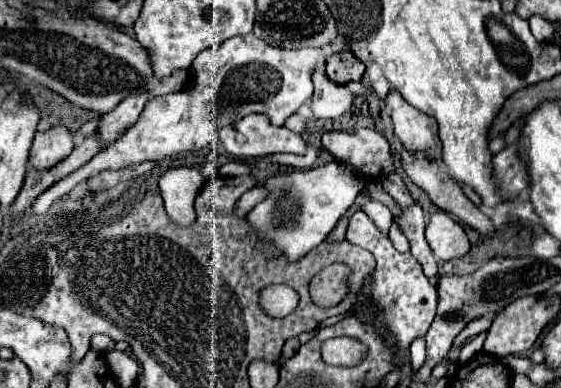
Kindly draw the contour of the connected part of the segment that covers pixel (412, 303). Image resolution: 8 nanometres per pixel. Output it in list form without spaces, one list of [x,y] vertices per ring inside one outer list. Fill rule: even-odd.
[[[355,212],[349,218],[347,240],[369,250],[375,256],[377,266],[371,274],[371,282],[373,282],[371,296],[373,296],[373,304],[377,306],[375,326],[393,336],[397,354],[407,352],[415,338],[423,338],[427,334],[427,330],[435,318],[437,288],[427,280],[427,276],[421,270],[421,264],[411,256],[411,252],[399,254],[393,248],[391,240],[387,236],[383,236],[363,212]]]

